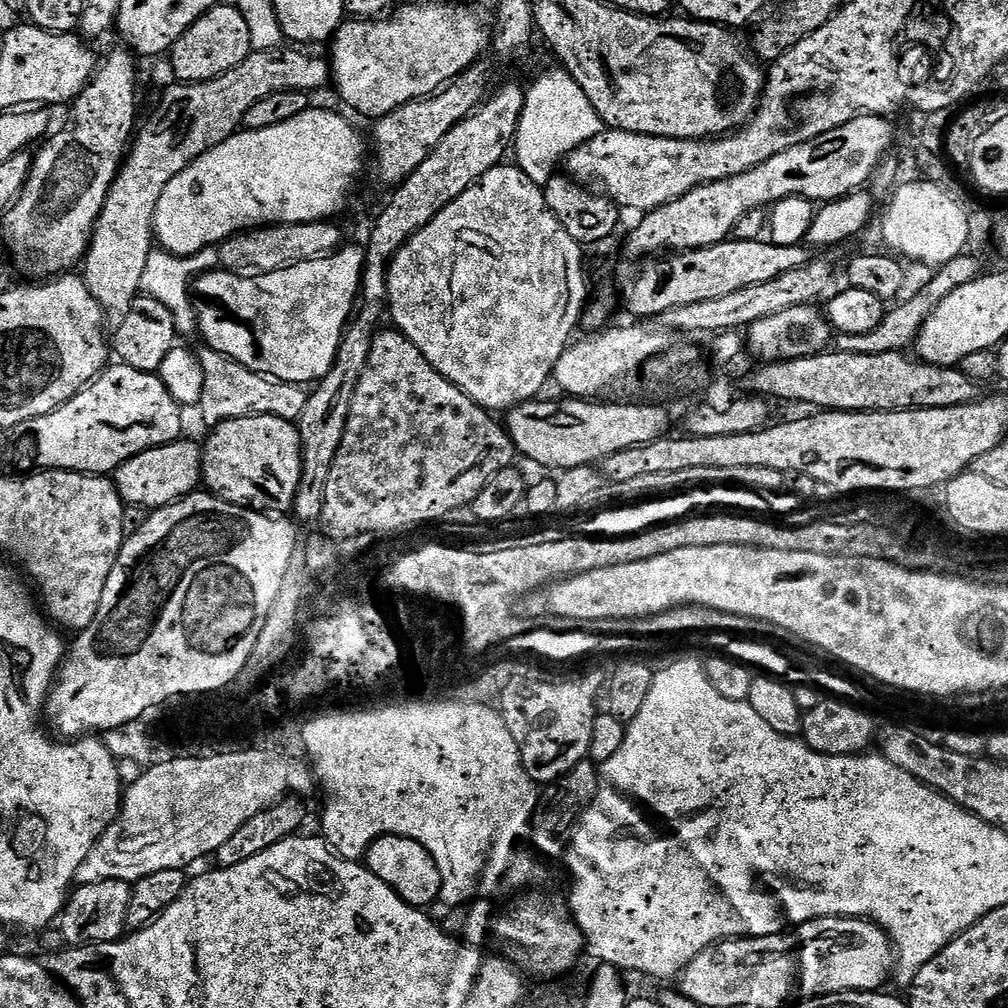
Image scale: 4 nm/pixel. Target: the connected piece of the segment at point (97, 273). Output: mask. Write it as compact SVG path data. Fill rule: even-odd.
M281 46L274 50L262 50L261 52L252 51L252 53L250 53L250 55L238 67L234 70L230 70L226 74L222 74L218 78L207 80L201 84L185 84L183 82L176 82L171 86L165 87L168 89L165 90L164 97L160 100L160 105L153 110L152 117L150 117L145 124L143 121L143 123L139 125L138 131L135 133L134 139L130 145L130 151L127 153L124 163L120 165L120 172L116 176L116 181L112 184L112 191L109 192L108 197L106 198L104 209L102 210L99 221L92 233L90 245L86 253L86 259L82 264L82 269L84 268L84 272L82 271L82 278L86 282L90 294L94 294L94 298L99 302L100 308L104 312L104 319L109 325L115 326L120 324L122 318L126 318L126 314L130 314L130 306L136 300L137 296L141 295L140 283L142 282L142 274L146 270L146 262L150 258L150 254L154 251L154 229L152 223L154 222L154 214L156 213L156 207L158 206L158 198L162 198L162 192L170 186L170 182L174 178L178 178L178 174L182 174L182 170L186 170L202 154L206 154L214 146L226 142L230 137L235 136L237 132L241 131L246 110L250 110L250 106L254 106L254 102L266 98L266 94L274 94L275 92L281 92L282 90L294 90L295 92L315 94L319 88L324 88L327 84L329 87L329 61L325 59L325 57L323 60L320 56L308 57L304 52L307 51L301 50L296 46Z

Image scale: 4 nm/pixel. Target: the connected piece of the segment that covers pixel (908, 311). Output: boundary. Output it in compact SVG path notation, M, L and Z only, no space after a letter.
M962 254L958 258L946 262L937 271L940 273L921 292L914 293L905 304L897 303L892 306L897 306L897 308L889 307L884 313L882 322L878 322L878 326L874 326L874 330L870 330L870 334L837 335L834 340L835 351L854 352L856 354L882 354L883 352L898 352L907 349L907 344L909 347L919 336L922 326L930 318L933 310L938 306L938 302L942 302L942 298L946 298L946 294L958 290L958 286L966 286L966 282L970 282L981 275L982 268L980 268L979 262L968 255Z

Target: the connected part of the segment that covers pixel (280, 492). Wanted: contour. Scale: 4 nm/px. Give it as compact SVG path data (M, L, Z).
M247 416L224 420L209 432L208 441L202 444L202 484L207 491L265 514L284 514L295 505L304 469L304 447L293 421Z

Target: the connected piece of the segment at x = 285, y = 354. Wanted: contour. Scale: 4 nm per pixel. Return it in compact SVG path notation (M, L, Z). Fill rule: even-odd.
M344 246L330 256L302 262L286 270L274 270L258 278L242 278L223 270L203 273L195 277L192 287L199 333L206 338L207 347L238 361L252 372L285 380L287 384L308 386L319 382L332 369L340 340L353 315L360 291L360 276L364 273L364 254L363 247Z

